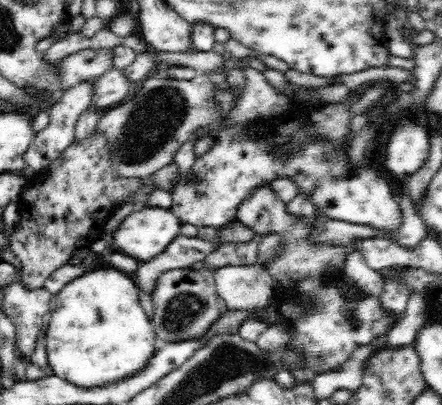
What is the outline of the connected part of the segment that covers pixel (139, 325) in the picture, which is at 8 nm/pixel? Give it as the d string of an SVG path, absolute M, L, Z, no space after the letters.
M104 265L75 278L54 296L45 345L52 375L79 388L103 388L134 378L150 366L149 362L158 350L155 346L158 337L154 322L141 307L137 288L130 274Z

